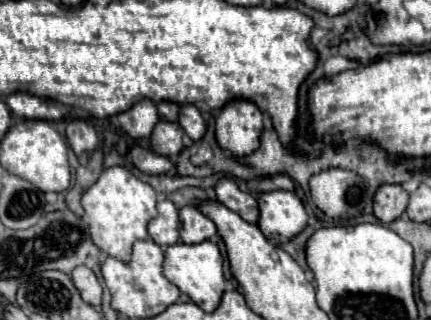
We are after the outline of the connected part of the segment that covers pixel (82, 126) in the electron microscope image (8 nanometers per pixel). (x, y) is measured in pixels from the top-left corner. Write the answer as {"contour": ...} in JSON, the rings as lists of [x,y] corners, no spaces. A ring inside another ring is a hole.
{"contour":[[[72,120],[66,126],[66,138],[78,160],[84,164],[98,146],[96,130],[86,120]]]}

